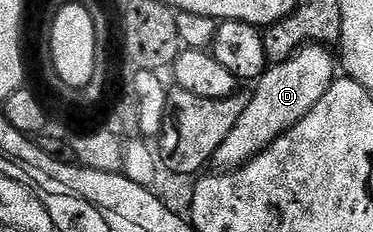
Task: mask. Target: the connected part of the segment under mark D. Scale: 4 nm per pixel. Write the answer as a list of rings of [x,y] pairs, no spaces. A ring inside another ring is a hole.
[[[309,44],[291,54],[285,62],[269,65],[255,83],[256,91],[251,91],[246,112],[238,116],[234,132],[230,132],[222,148],[218,148],[214,159],[215,165],[220,165],[217,167],[243,166],[254,155],[261,154],[271,142],[278,140],[294,124],[298,124],[298,120],[302,120],[302,116],[306,116],[306,112],[310,112],[310,108],[314,108],[314,104],[322,100],[322,96],[326,96],[330,84],[338,77],[337,55],[328,50],[331,49],[324,44]]]

